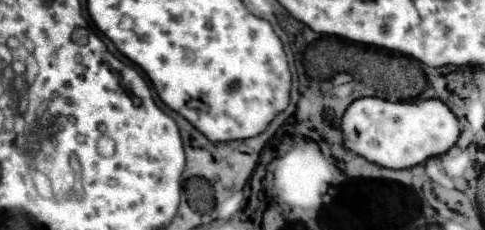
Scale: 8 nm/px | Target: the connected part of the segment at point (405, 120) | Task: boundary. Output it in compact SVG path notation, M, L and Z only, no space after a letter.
M360 97L342 115L344 147L388 169L414 167L430 157L442 155L456 143L458 135L460 135L458 119L438 99L392 103L388 99L378 97Z

